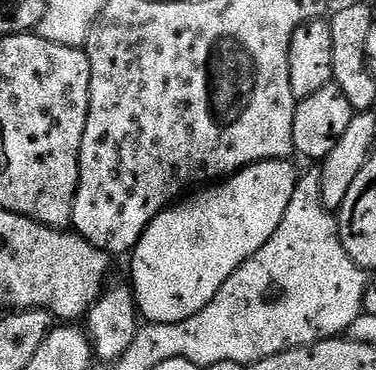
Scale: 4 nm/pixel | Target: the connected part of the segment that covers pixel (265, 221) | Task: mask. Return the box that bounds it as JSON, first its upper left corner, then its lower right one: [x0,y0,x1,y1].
[130,159,298,323]

